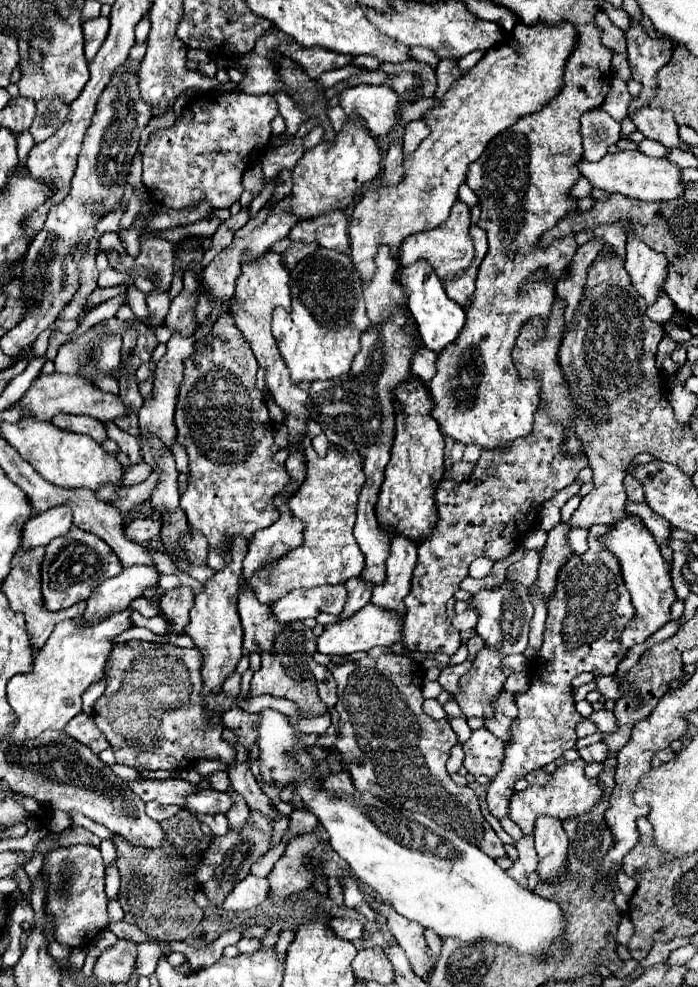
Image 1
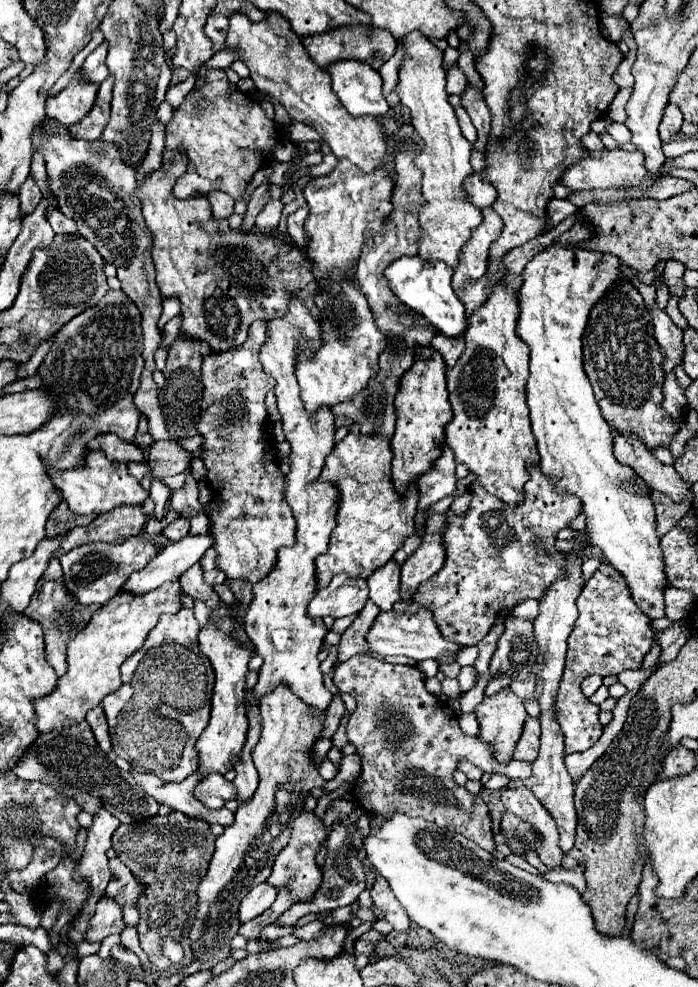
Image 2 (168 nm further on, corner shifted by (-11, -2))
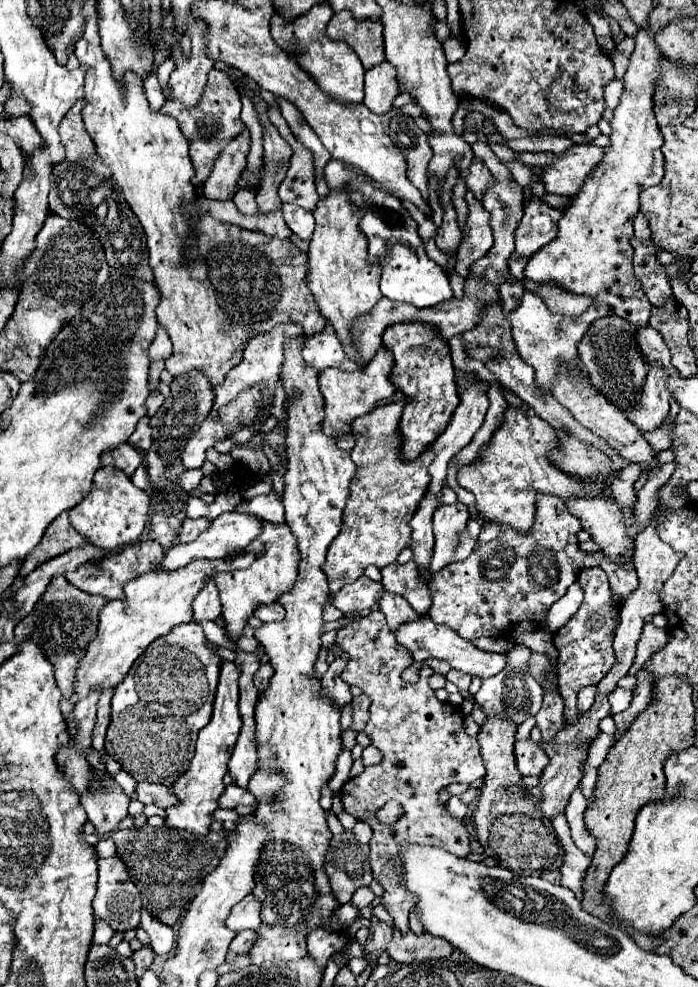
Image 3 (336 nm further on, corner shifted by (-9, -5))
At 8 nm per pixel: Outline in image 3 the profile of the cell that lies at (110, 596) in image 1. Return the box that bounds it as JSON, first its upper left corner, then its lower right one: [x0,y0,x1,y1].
[155,513,261,571]

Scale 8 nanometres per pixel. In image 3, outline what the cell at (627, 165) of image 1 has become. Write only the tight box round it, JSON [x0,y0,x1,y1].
[517,145,605,197]

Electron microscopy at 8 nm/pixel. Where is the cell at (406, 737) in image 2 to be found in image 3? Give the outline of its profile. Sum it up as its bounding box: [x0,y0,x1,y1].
[337,609,485,931]

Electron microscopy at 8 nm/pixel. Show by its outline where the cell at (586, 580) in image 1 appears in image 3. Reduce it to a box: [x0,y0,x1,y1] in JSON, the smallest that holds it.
[555,567,619,725]

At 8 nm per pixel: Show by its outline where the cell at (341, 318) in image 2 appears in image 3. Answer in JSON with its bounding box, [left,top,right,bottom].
[319,347,395,437]

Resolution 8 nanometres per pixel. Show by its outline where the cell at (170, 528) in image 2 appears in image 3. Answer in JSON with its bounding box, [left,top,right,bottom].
[177,519,209,543]

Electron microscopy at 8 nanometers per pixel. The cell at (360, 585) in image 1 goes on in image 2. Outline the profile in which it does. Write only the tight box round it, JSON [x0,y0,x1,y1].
[335,602,379,664]

